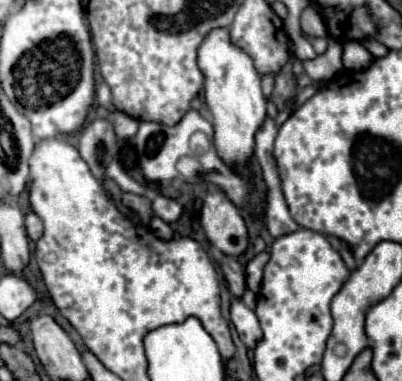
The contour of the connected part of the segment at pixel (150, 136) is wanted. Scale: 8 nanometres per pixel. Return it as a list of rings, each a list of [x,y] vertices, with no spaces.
[[[197,111],[185,113],[185,117],[175,127],[167,127],[163,123],[153,123],[153,121],[141,121],[139,131],[135,135],[135,149],[137,149],[139,165],[141,165],[141,171],[143,171],[145,179],[147,181],[171,181],[171,179],[177,179],[179,173],[177,173],[175,165],[181,159],[181,155],[191,155],[189,137],[195,131],[203,131],[207,135],[213,135],[213,125],[207,119],[203,119]]]

